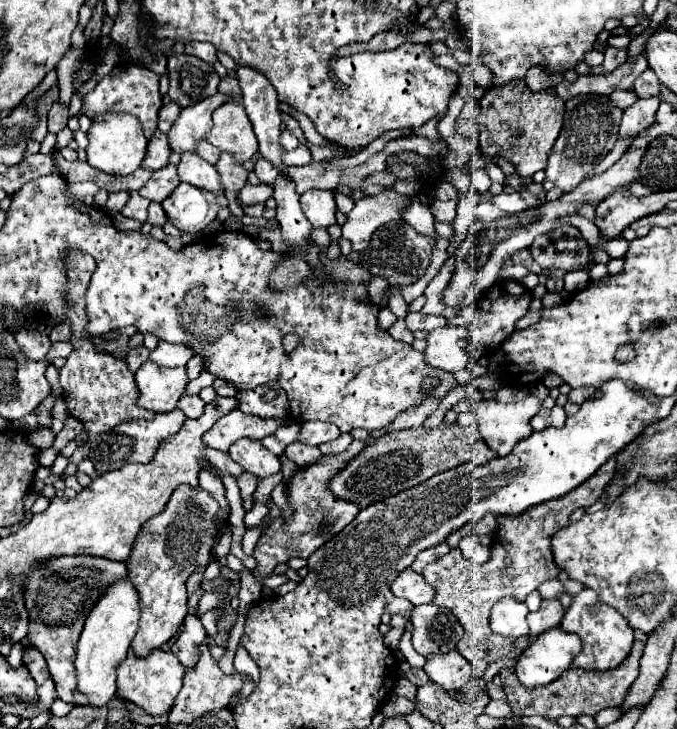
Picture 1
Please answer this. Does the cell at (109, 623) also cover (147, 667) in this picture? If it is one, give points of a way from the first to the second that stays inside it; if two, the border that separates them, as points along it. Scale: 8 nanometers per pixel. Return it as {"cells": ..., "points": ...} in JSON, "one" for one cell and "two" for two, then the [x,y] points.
{"cells":"two","points":[[116,697],[116,669],[118,668],[118,665],[122,663],[124,659],[126,659],[128,651],[131,650]]}

